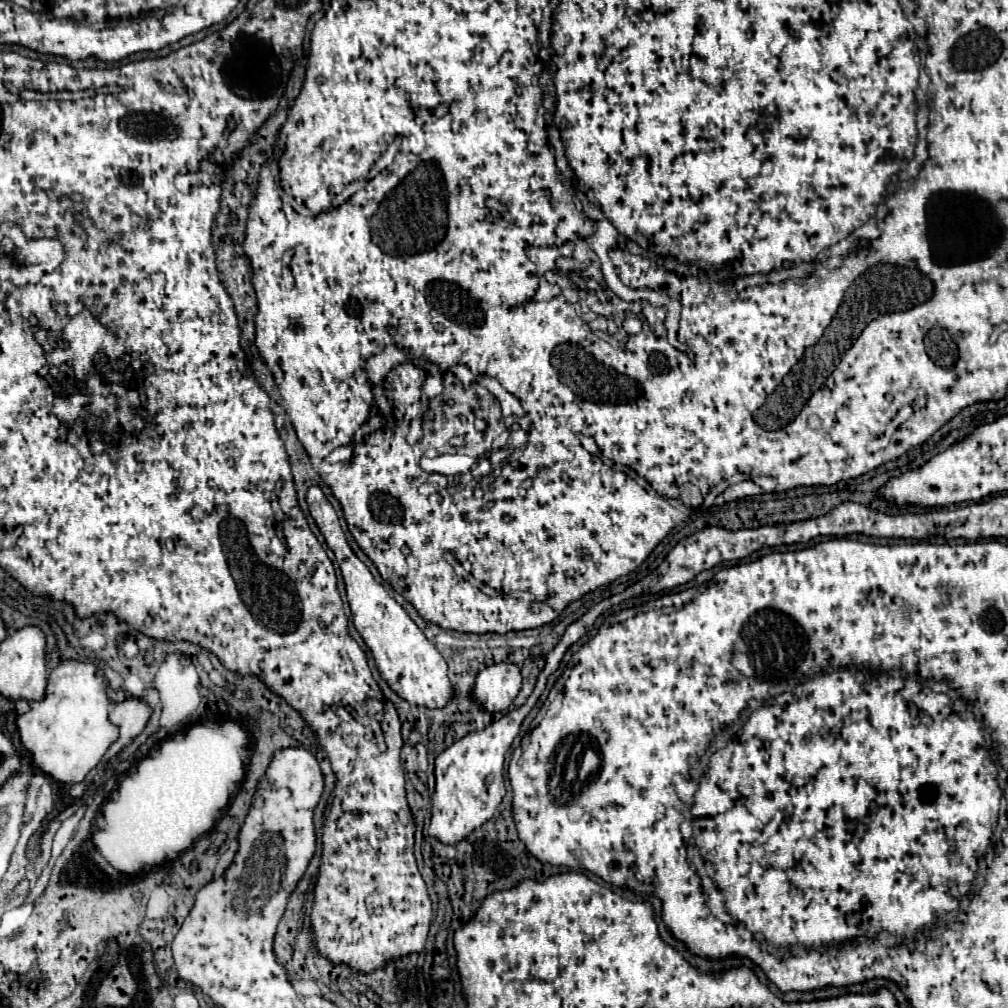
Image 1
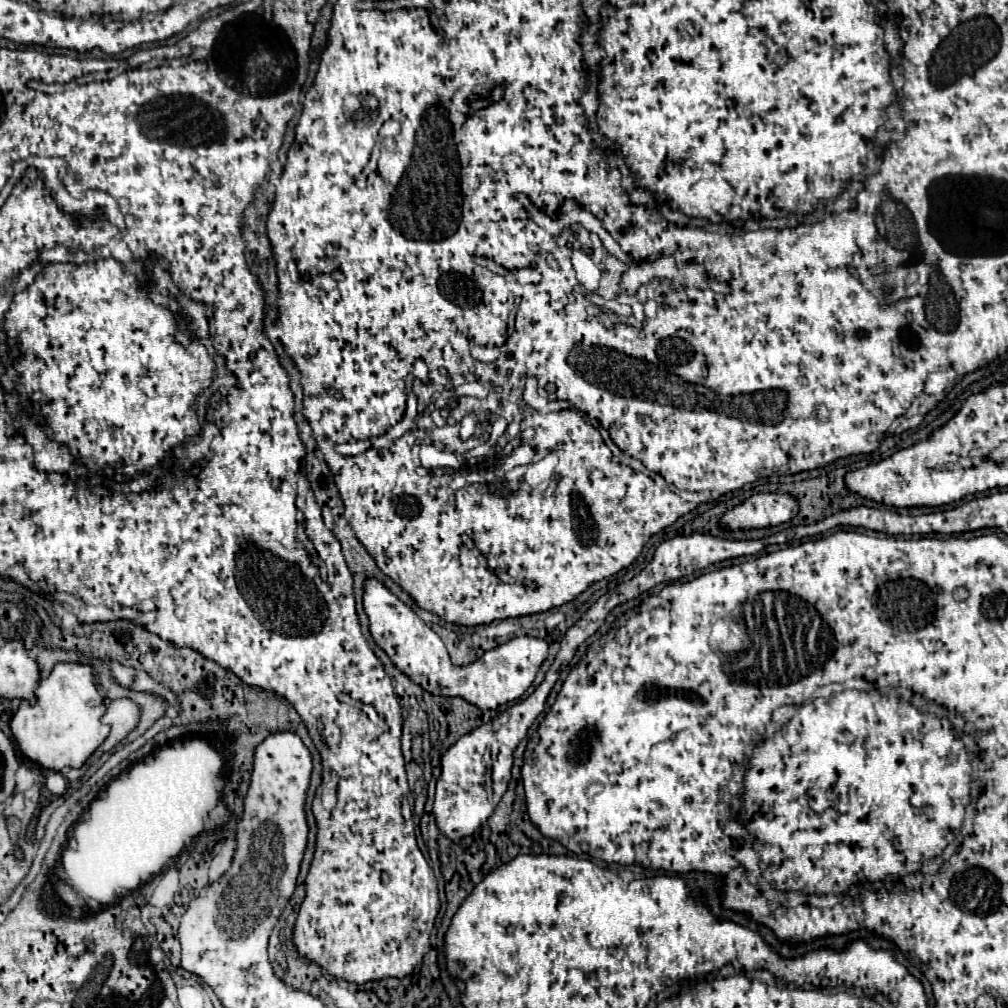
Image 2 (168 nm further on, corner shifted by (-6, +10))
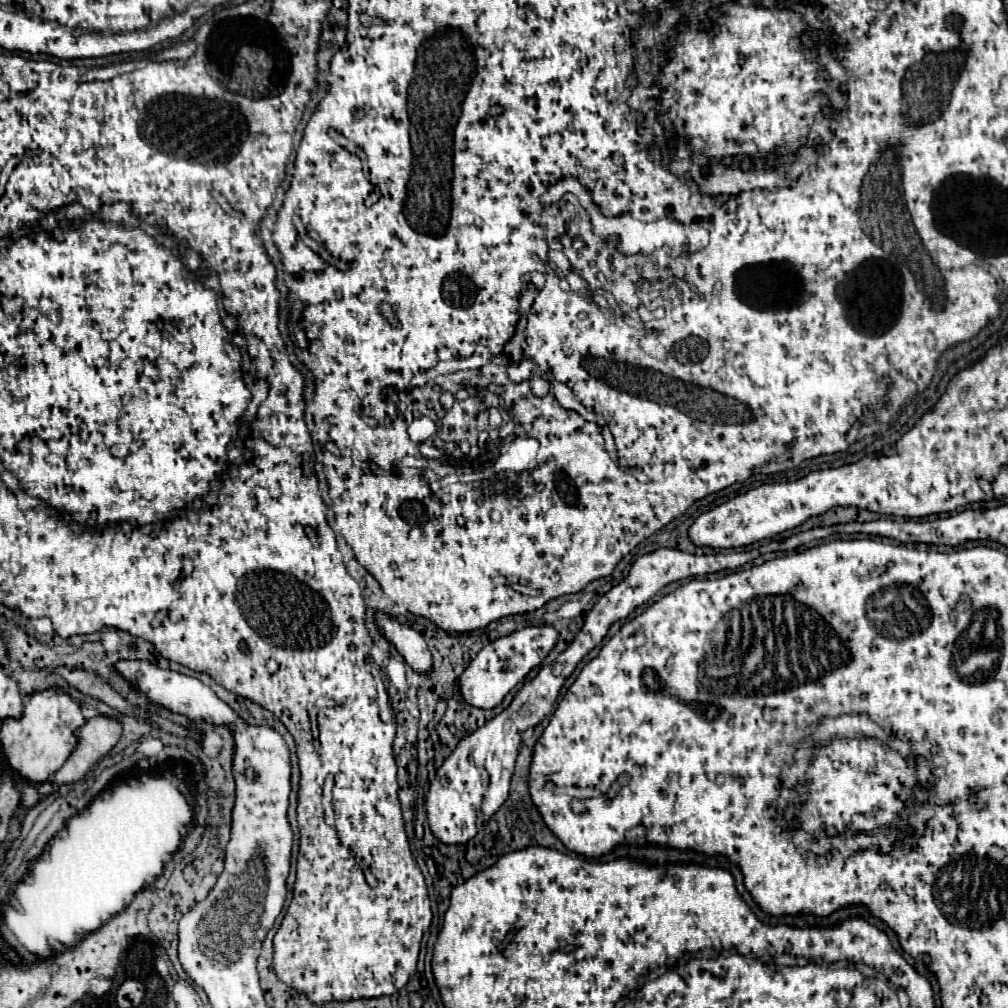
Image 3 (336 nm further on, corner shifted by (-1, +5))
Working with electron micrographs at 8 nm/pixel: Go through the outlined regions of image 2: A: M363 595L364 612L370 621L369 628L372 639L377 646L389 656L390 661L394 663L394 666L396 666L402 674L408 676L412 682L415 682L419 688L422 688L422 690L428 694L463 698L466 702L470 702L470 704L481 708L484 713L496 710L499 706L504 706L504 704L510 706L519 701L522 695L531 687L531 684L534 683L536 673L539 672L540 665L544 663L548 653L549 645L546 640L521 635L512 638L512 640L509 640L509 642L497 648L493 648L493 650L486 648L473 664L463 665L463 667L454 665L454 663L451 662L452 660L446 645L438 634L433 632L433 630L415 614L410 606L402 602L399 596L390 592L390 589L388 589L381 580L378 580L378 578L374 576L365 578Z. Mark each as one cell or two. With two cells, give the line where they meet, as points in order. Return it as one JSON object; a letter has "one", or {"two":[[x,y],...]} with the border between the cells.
{"A":"one"}

